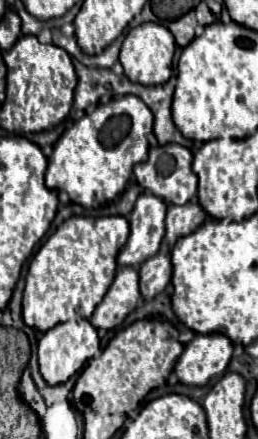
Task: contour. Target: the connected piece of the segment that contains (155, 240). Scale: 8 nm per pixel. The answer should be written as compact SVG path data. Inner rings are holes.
M145 191L139 195L135 209L129 215L129 237L119 251L117 263L121 267L139 267L145 259L153 257L161 247L165 235L165 211L167 205L161 197Z

